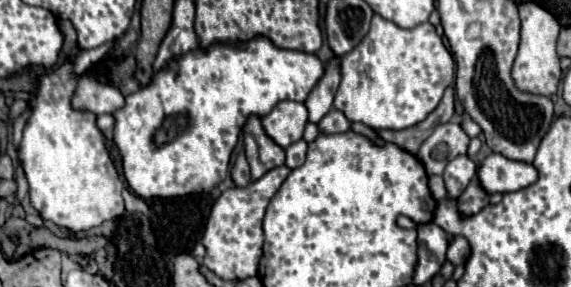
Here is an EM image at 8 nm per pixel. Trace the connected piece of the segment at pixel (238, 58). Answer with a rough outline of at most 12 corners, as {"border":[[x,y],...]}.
{"border":[[218,41],[112,113],[142,199],[210,193],[246,119],[304,103],[316,55]]}

